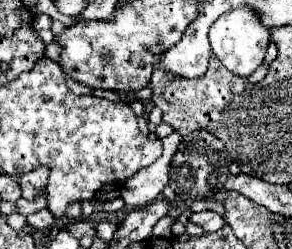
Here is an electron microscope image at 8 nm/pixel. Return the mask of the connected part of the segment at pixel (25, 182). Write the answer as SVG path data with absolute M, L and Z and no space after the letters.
M37 168L21 176L21 192L23 192L21 196L25 200L35 200L45 190L47 176L49 176L49 168Z

